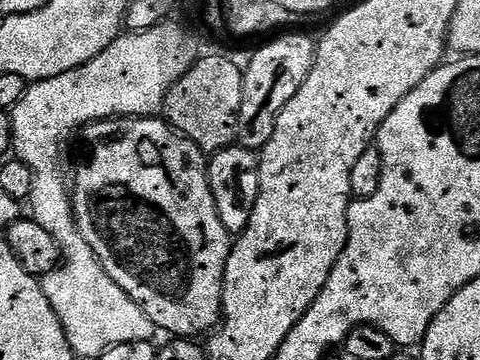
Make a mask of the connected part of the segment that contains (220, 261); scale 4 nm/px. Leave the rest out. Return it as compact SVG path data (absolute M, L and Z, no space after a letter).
M127 117L125 119L104 119L101 123L92 123L88 127L81 128L82 144L78 147L78 164L74 167L74 179L72 175L72 202L74 205L74 220L78 231L88 241L92 253L104 265L108 277L144 309L144 313L153 321L159 332L171 331L174 337L202 337L213 332L219 326L222 318L222 278L226 262L230 256L232 246L231 232L220 221L214 194L210 188L207 156L199 149L191 139L178 134L165 118L162 117Z

